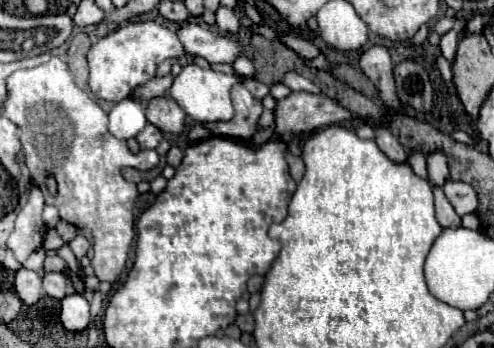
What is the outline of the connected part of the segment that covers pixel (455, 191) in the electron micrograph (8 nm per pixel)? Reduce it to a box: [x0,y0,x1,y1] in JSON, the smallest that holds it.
[442,180,478,216]

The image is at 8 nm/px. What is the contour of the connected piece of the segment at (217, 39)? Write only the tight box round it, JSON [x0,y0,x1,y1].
[176,22,240,64]

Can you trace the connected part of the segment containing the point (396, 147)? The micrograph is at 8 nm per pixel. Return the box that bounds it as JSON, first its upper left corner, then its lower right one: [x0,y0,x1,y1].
[376,128,408,164]

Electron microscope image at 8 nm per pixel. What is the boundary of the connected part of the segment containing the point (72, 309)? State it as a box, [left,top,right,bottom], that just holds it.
[60,294,90,332]

